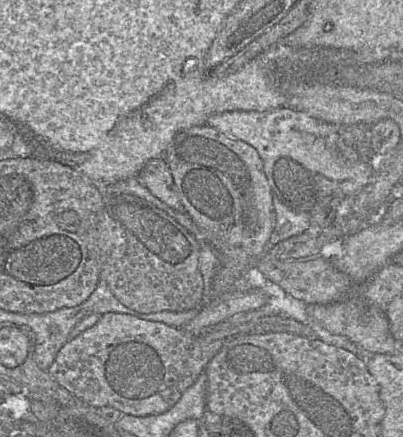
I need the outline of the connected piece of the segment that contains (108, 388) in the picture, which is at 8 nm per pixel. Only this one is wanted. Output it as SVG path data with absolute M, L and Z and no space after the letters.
M109 312L103 314L94 326L85 330L76 338L69 340L60 349L47 372L60 386L74 395L78 401L84 402L90 406L111 406L121 411L123 414L138 417L161 414L170 409L179 400L182 393L194 383L202 372L205 371L206 365L212 359L207 358L206 351L204 350L204 341L209 334L209 331L190 332L183 328L172 327L158 321L148 321L124 313Z

